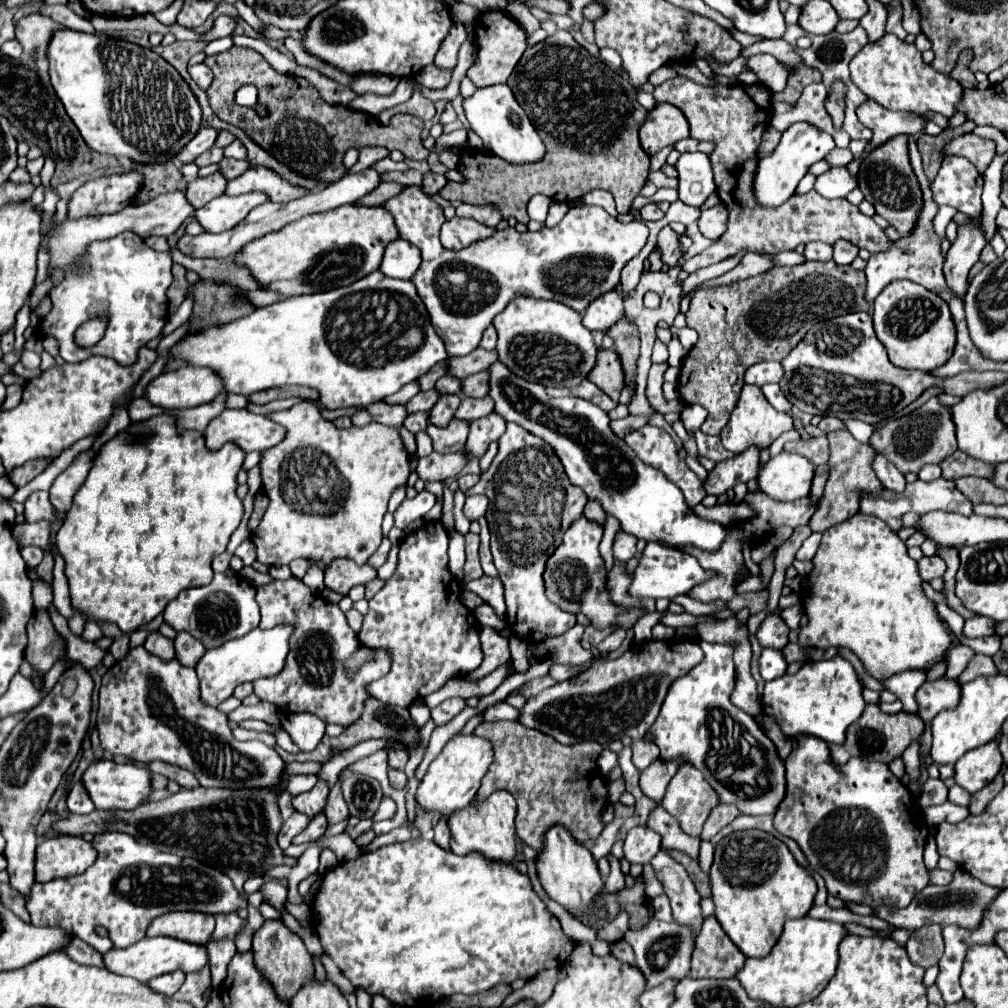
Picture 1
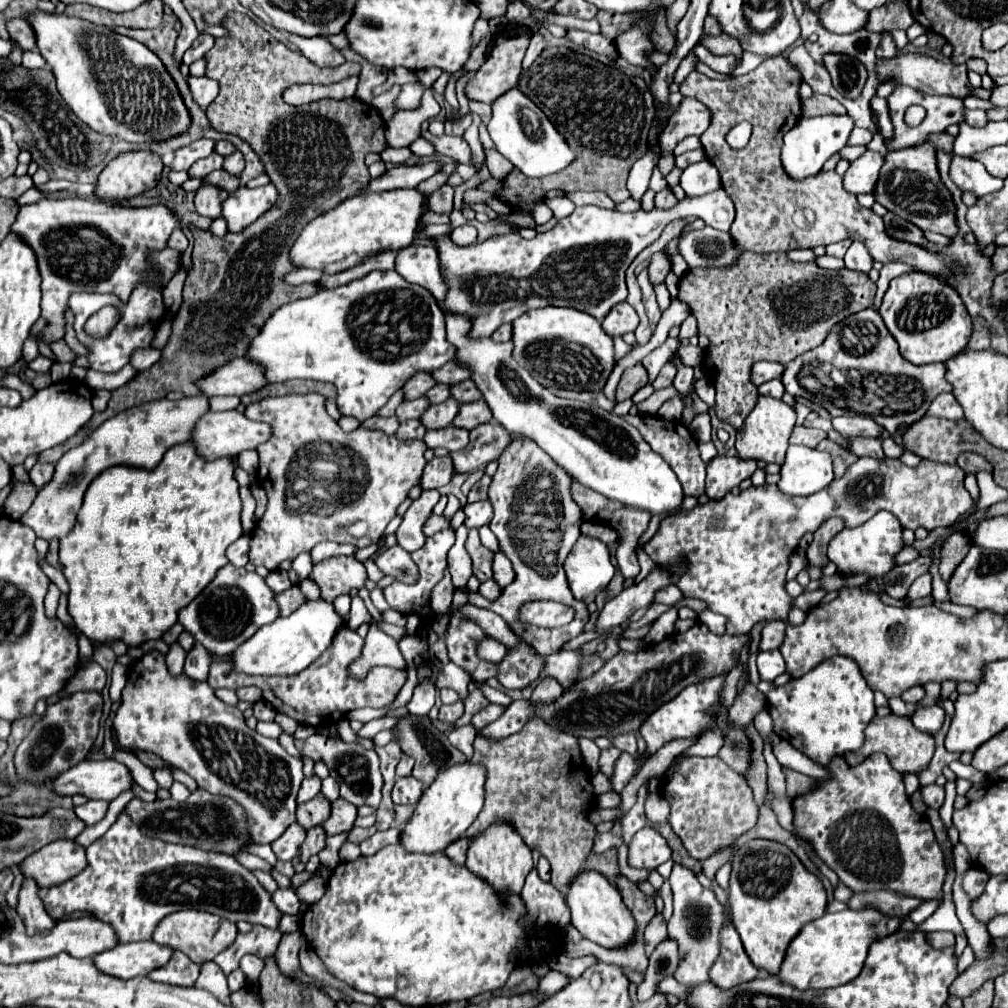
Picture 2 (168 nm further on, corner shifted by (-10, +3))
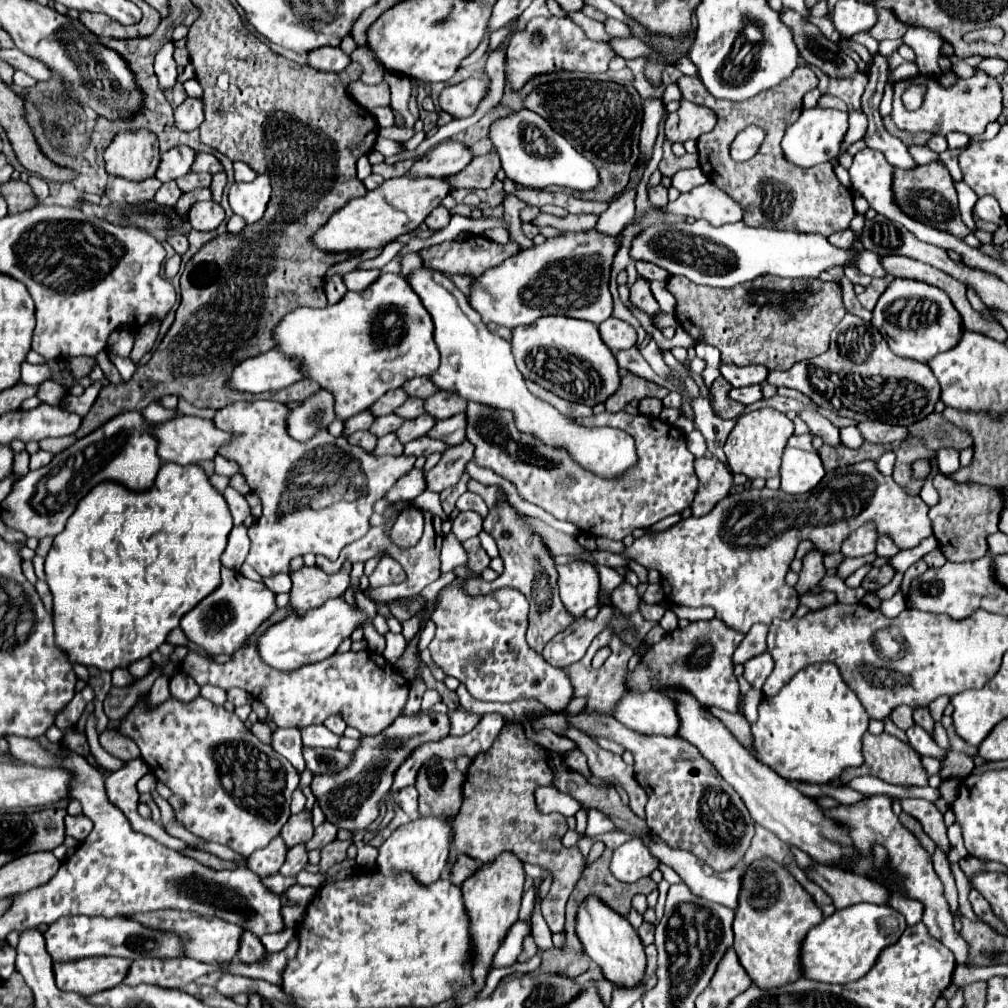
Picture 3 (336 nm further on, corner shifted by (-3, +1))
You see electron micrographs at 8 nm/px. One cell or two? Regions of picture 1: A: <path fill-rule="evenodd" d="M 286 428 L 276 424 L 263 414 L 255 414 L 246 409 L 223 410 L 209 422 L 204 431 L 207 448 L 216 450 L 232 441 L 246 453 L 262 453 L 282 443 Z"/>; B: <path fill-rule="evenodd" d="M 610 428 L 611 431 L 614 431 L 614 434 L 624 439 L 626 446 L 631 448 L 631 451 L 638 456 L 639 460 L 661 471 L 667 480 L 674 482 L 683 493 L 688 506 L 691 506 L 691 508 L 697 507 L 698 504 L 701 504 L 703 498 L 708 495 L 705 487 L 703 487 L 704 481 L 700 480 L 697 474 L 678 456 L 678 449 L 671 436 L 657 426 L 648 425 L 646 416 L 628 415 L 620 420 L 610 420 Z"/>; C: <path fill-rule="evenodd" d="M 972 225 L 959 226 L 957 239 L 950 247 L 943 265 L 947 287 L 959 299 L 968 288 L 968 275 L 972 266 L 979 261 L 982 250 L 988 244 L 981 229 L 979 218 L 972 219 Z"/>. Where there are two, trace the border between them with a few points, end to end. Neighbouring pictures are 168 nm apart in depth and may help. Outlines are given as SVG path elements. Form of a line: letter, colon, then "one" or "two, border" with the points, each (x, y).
A: one
B: two, border (647, 425), (642, 425), (630, 431), (624, 439)
C: one

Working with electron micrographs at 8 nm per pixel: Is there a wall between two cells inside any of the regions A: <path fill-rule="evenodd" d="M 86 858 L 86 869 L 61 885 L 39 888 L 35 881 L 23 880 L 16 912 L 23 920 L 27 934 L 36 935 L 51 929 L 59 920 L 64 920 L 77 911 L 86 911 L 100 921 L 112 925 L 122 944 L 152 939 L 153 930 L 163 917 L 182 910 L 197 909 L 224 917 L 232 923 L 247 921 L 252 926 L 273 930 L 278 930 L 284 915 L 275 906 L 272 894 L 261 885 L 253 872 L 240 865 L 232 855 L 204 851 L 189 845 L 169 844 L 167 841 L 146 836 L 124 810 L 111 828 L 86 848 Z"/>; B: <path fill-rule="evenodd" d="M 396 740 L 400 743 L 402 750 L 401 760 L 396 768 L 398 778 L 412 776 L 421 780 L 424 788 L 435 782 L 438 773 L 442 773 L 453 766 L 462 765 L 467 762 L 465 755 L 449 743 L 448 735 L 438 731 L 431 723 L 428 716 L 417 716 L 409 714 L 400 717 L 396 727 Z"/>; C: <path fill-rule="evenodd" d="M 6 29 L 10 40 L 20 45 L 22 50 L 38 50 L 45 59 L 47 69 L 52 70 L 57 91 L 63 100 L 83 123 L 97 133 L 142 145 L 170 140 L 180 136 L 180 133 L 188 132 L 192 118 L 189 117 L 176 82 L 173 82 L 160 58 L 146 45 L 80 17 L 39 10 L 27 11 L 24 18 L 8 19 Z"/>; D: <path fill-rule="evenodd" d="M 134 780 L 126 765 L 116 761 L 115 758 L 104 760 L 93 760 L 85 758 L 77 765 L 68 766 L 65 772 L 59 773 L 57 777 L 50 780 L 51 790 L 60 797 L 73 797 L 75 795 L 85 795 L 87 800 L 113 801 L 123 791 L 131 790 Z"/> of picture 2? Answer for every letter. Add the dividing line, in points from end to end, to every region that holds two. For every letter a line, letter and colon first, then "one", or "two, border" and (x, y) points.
A: two, border (40, 888), (37, 893), (44, 910), (57, 921)
B: two, border (402, 754), (407, 753), (413, 759), (412, 775)
C: two, border (24, 17), (35, 34), (36, 49)
D: one

